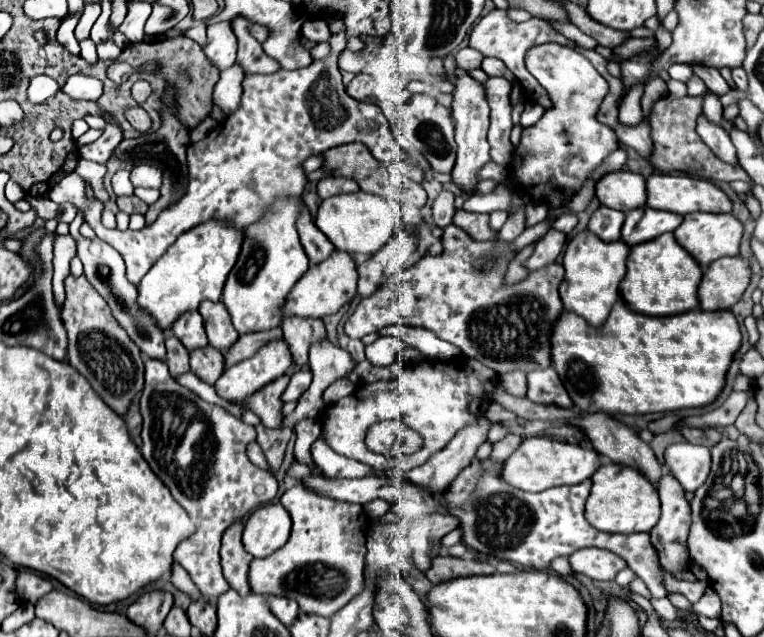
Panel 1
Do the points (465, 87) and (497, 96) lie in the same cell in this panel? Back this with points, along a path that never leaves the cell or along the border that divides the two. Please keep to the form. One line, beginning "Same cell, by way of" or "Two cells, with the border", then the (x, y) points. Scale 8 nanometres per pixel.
Two cells, with the border (481, 83), (481, 85), (484, 87), (485, 97), (488, 101), (490, 109), (487, 139), (490, 145), (489, 153), (491, 160)

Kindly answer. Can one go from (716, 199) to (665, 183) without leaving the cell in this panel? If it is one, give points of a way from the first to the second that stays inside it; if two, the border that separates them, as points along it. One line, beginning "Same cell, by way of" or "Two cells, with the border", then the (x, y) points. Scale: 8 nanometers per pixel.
Same cell, by way of (715, 203)

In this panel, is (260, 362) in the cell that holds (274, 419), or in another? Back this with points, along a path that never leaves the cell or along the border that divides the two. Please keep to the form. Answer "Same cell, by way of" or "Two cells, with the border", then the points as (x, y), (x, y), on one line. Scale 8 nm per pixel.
Two cells, with the border (261, 423), (260, 417), (248, 404), (249, 397), (262, 390), (270, 382), (274, 382), (274, 380), (281, 378), (284, 374), (289, 373)

